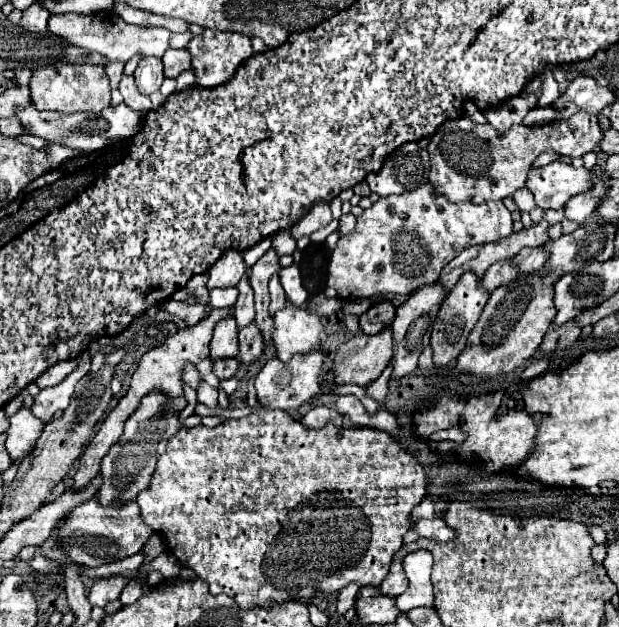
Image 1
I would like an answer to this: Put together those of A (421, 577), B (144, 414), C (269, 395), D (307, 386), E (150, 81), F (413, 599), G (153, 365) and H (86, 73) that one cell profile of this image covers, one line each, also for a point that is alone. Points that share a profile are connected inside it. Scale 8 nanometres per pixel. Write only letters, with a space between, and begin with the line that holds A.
A F
B
C D
E
G
H

